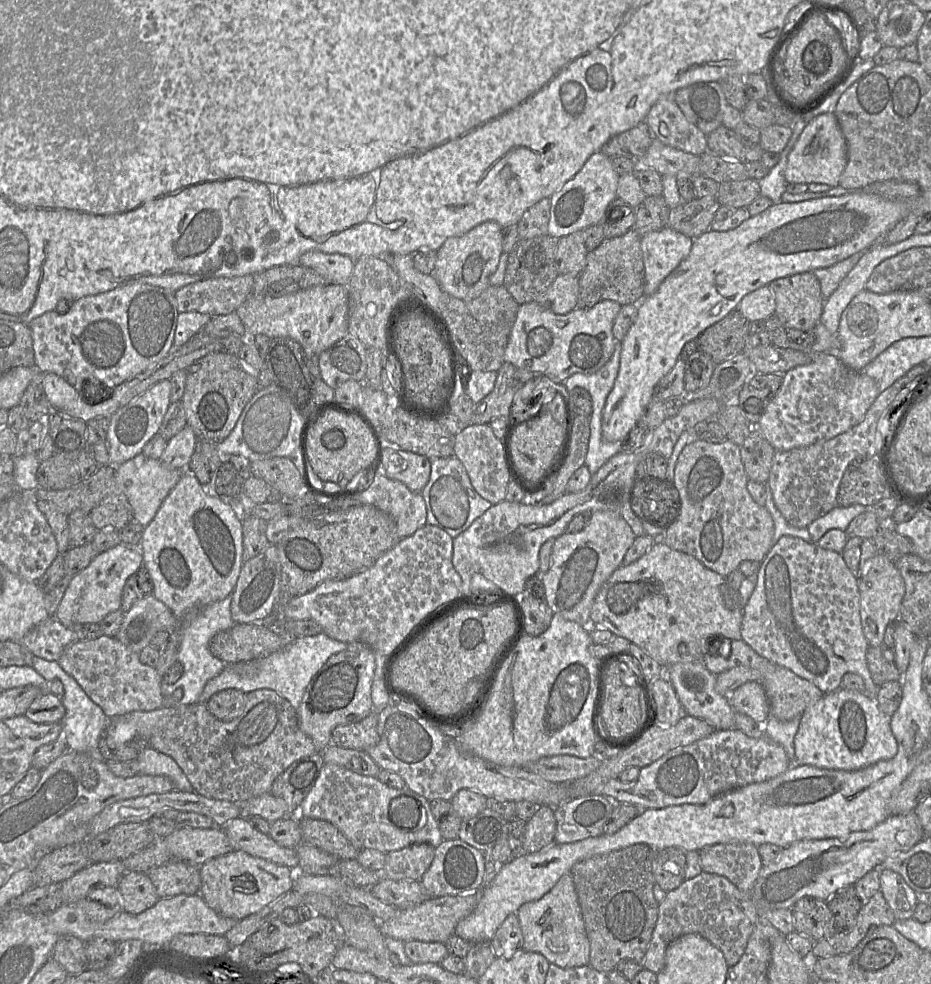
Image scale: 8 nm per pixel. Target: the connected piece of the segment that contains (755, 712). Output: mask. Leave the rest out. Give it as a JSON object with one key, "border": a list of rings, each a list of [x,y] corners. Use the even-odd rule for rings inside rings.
{"border":[[[758,681],[739,686],[730,696],[729,703],[735,712],[745,714],[759,724],[764,724],[770,716],[767,695]]]}

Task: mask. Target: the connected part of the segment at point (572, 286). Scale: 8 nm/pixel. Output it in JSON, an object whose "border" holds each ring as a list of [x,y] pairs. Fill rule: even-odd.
{"border":[[[559,274],[558,277],[551,284],[551,286],[548,288],[546,293],[541,297],[541,299],[538,299],[536,302],[530,303],[538,303],[541,306],[551,310],[553,313],[557,315],[566,315],[577,308],[578,291],[579,276]]]}

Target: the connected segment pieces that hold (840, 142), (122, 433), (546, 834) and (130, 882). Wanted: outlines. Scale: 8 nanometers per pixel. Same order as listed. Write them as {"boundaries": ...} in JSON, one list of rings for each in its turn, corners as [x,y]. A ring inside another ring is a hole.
{"boundaries":[[[[822,113],[807,123],[788,155],[784,177],[788,184],[839,185],[847,165],[847,142],[834,113]]],[[[170,379],[162,380],[109,417],[110,422],[105,440],[110,458],[109,465],[119,466],[142,453],[147,442],[159,432],[163,418],[171,404],[170,396]]],[[[539,806],[526,822],[522,837],[515,842],[516,853],[536,853],[554,843],[556,821],[554,807]]],[[[126,872],[116,888],[126,913],[140,914],[160,899],[147,873]]]]}

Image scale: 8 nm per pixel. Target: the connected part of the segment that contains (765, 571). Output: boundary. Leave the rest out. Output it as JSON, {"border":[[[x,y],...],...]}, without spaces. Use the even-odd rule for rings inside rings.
{"border":[[[782,536],[769,550],[766,557],[760,563],[757,572],[757,582],[752,595],[743,607],[743,620],[741,624],[741,640],[747,643],[757,654],[769,661],[784,667],[797,676],[808,680],[818,687],[824,694],[832,693],[842,687],[842,678],[846,673],[856,673],[860,675],[865,683],[865,694],[871,698],[876,698],[879,686],[874,682],[866,661],[866,652],[869,643],[863,633],[860,617],[860,594],[858,588],[858,579],[848,568],[841,553],[823,549],[817,543],[806,542],[799,537]]]}

